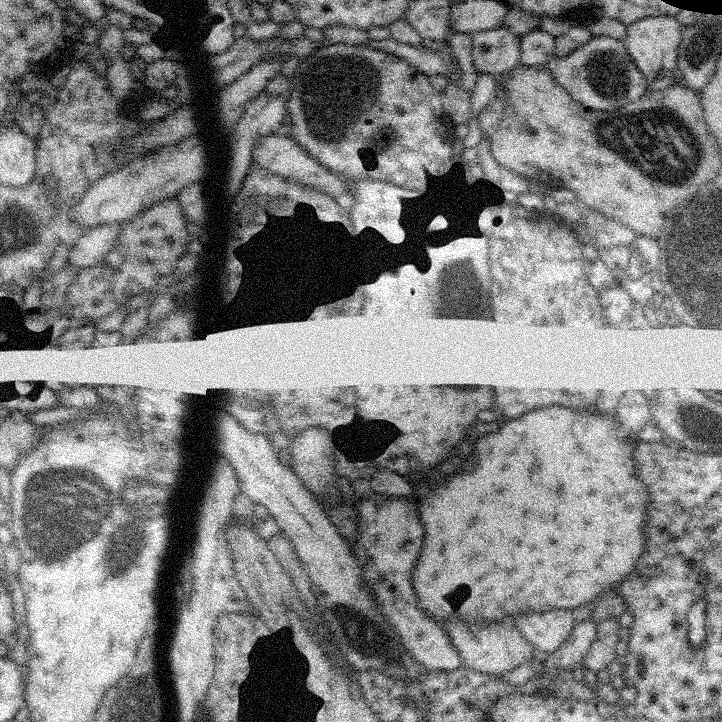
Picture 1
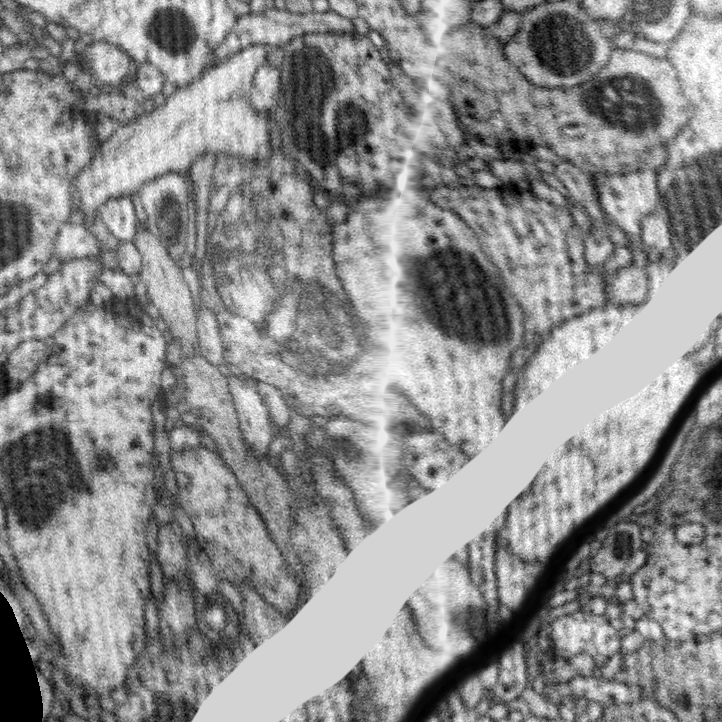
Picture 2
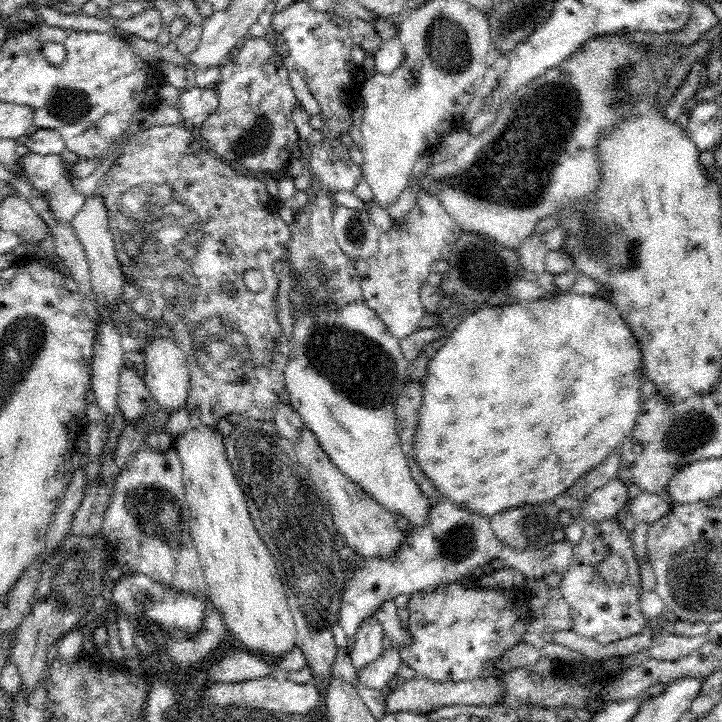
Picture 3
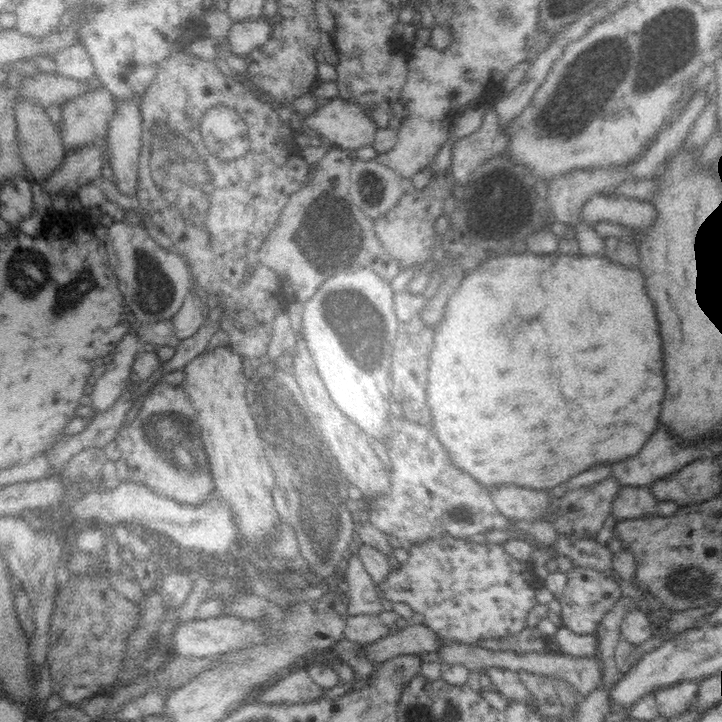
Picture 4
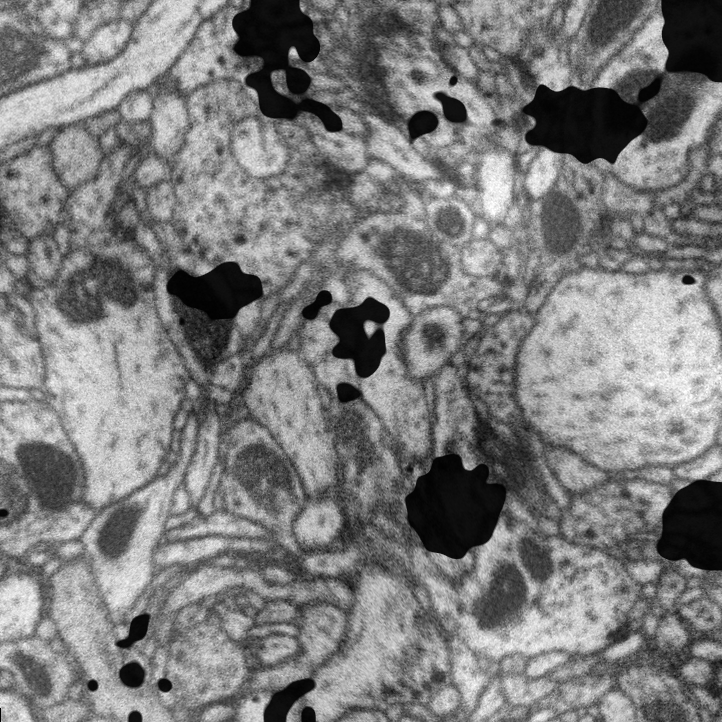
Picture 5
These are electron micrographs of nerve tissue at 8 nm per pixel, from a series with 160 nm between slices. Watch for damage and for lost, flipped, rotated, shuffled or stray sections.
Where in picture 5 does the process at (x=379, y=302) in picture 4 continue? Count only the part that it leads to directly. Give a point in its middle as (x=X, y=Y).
(x=432, y=339)

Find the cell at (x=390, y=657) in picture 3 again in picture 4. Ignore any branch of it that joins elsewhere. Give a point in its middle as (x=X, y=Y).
(x=362, y=630)

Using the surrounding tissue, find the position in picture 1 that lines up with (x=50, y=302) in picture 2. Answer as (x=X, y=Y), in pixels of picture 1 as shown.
(x=90, y=288)

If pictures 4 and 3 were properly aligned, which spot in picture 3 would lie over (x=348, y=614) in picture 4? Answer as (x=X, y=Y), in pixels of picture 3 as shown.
(x=336, y=672)

